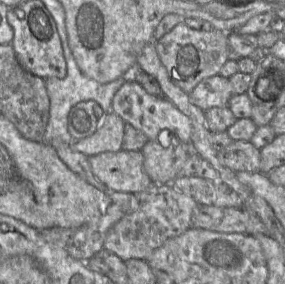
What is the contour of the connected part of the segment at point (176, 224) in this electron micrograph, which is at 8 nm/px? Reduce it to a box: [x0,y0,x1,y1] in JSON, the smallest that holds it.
[104,184,197,262]

